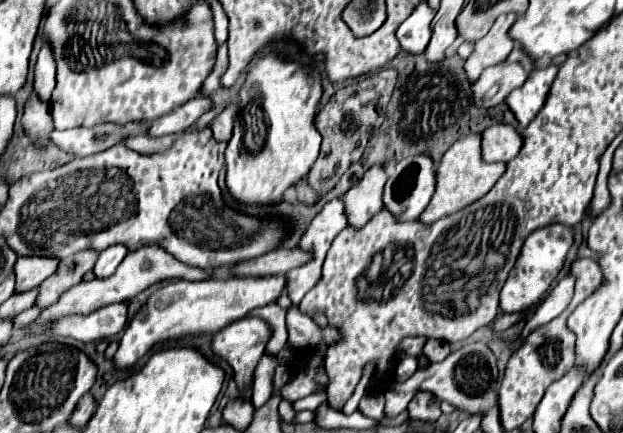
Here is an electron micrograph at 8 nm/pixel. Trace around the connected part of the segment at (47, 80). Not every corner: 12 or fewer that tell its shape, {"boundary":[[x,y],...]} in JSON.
{"boundary":[[44,43],[34,69],[34,91],[50,100],[56,63]]}

